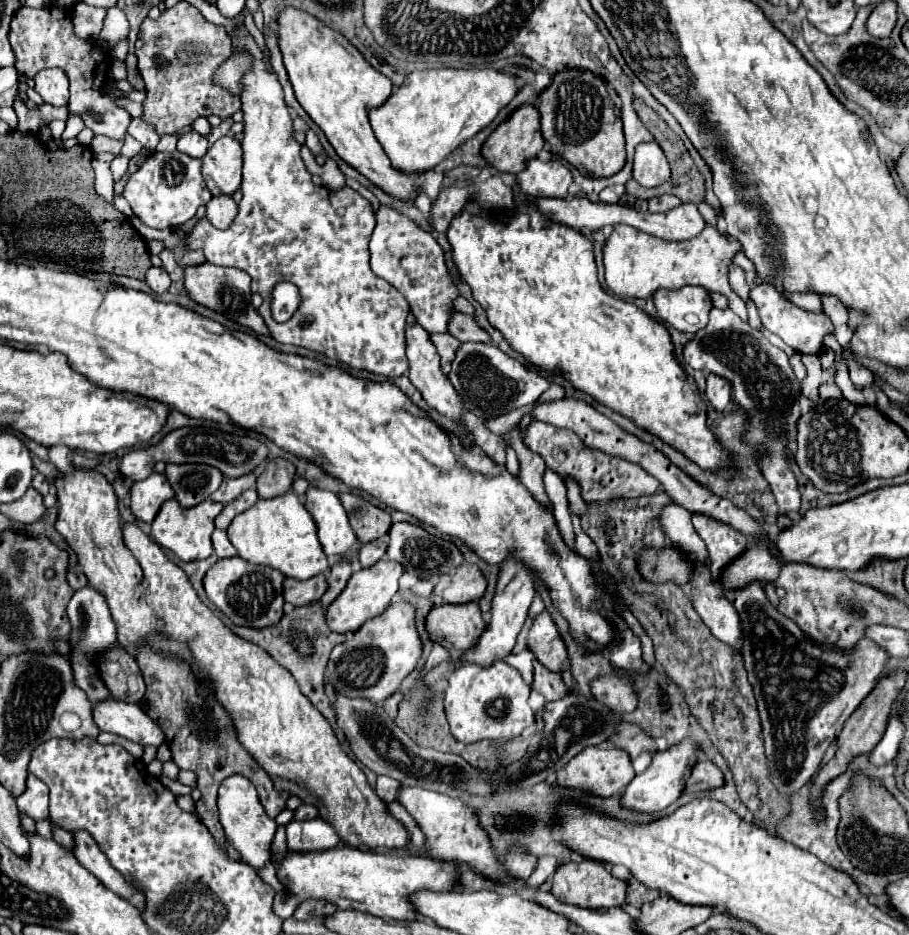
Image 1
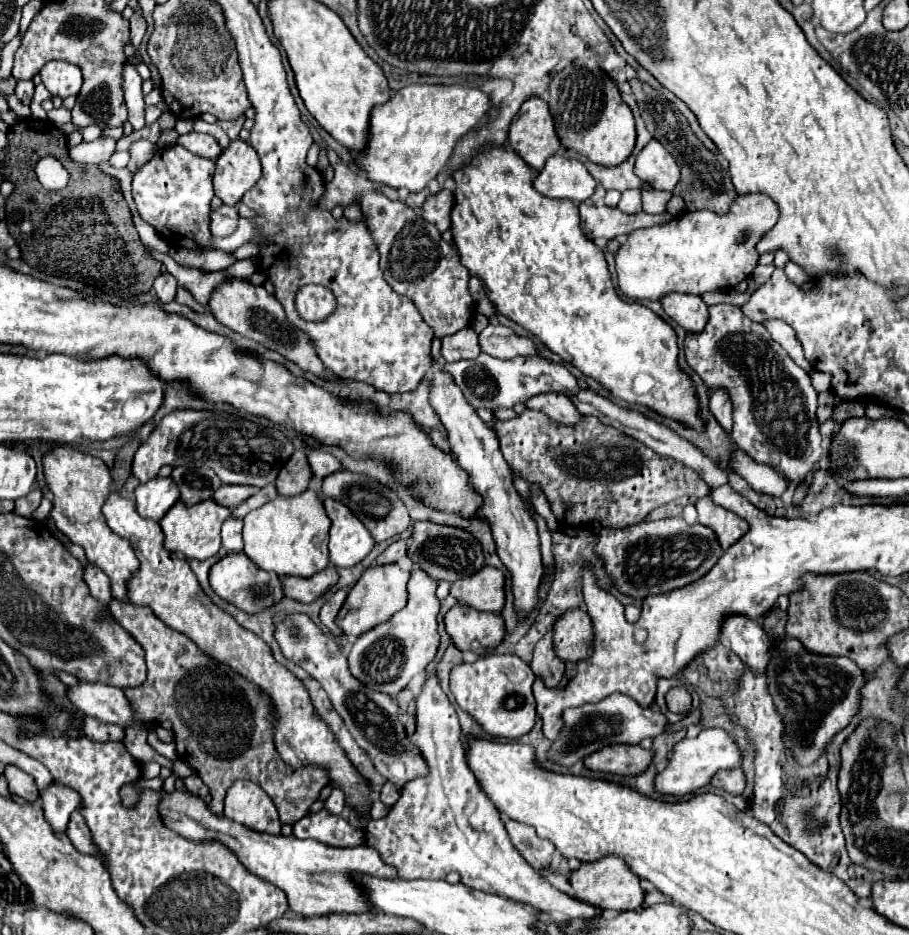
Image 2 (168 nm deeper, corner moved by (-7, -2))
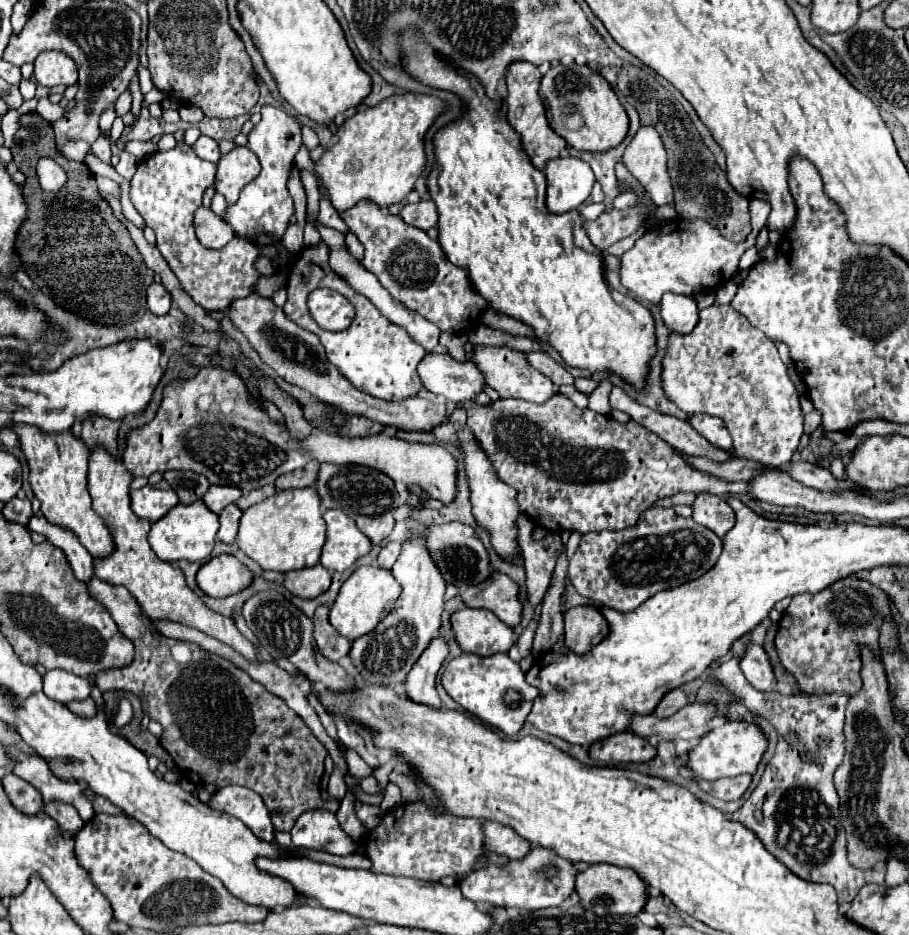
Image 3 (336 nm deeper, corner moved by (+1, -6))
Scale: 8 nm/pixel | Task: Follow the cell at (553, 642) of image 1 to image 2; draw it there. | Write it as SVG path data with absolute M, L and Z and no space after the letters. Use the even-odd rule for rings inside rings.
M584 609L566 611L554 625L554 643L556 653L564 661L578 663L592 655L594 629L590 615Z

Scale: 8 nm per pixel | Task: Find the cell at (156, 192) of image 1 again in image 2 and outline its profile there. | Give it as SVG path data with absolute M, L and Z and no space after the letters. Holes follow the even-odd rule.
M168 147L142 165L132 181L132 197L140 217L150 223L156 231L166 235L172 243L180 241L180 247L194 251L212 251L210 243L210 201L214 197L212 189L214 161L198 157L184 147Z

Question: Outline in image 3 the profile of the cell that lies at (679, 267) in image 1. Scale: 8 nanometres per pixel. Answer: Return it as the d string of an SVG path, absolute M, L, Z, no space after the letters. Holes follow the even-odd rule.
M752 197L750 215L752 215L752 233L744 243L730 243L722 239L716 227L712 227L704 219L672 219L662 225L656 225L646 235L642 235L630 251L622 255L618 271L622 285L640 299L646 299L650 303L660 303L662 295L668 291L694 297L700 291L714 289L722 283L722 273L726 281L730 281L738 273L738 263L742 253L756 243L756 237L770 215L770 203Z

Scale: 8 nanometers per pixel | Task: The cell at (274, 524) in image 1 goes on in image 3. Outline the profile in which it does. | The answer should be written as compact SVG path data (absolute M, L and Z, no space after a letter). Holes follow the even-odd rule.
M304 487L296 491L281 491L258 505L252 505L240 519L238 549L244 551L264 571L286 573L314 567L320 559L324 535L326 523L320 511L320 497L314 487Z

